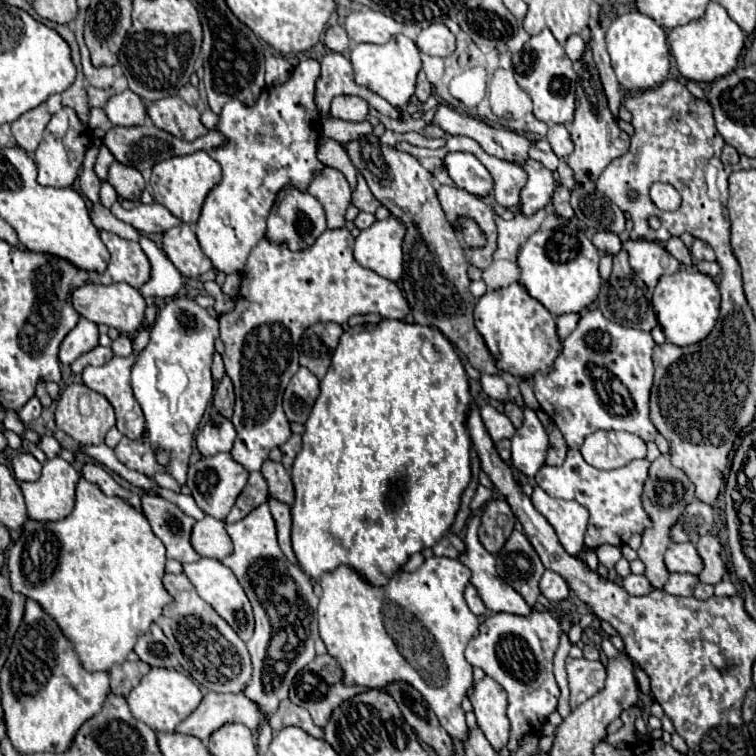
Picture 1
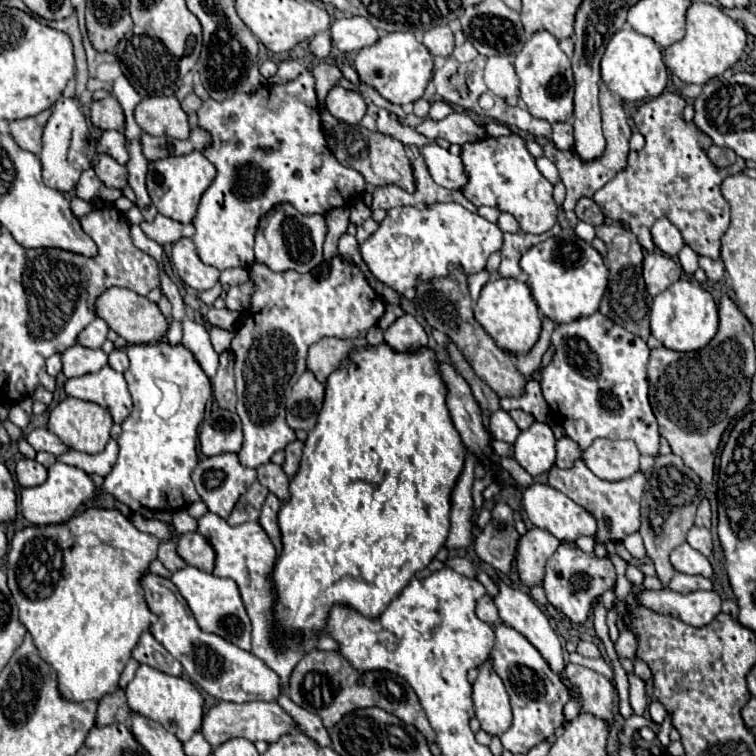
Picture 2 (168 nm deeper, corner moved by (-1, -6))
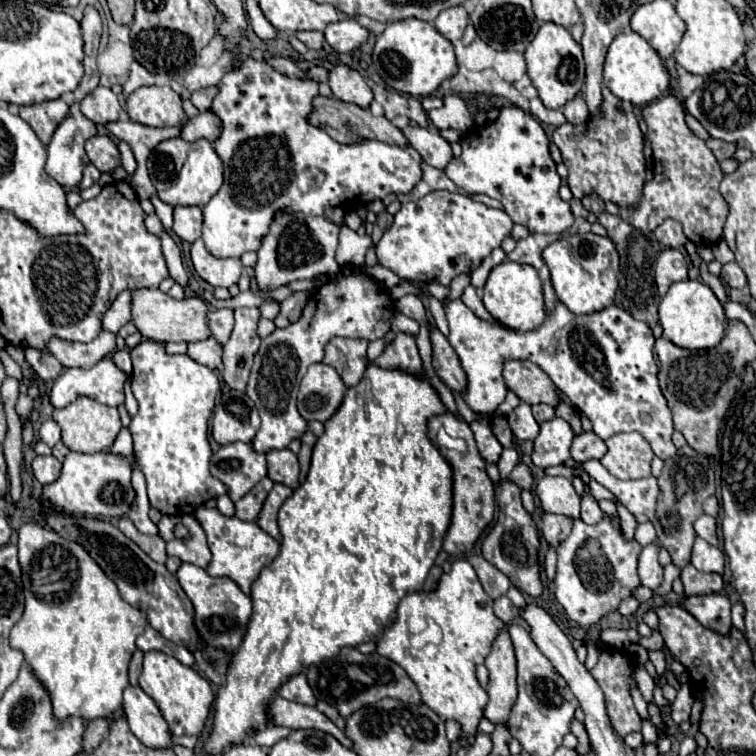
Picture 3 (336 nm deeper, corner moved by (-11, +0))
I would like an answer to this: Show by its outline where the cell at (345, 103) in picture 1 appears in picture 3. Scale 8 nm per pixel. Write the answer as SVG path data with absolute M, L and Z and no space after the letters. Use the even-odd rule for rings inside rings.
M344 64L334 66L330 70L328 84L330 84L334 96L342 102L350 102L360 108L368 108L372 102L370 86L364 82L364 78L354 68L348 68Z

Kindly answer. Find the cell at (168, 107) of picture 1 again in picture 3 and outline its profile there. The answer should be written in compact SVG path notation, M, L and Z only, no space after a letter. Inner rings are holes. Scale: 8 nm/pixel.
M142 86L128 98L128 114L134 122L164 128L186 122L182 98L170 86Z

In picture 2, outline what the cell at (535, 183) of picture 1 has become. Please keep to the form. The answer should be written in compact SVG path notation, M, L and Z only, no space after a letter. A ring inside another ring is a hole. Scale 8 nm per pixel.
M510 134L510 136L500 136L500 138L482 138L476 142L466 142L462 144L462 164L464 172L468 176L466 186L462 186L462 194L466 200L470 200L474 206L496 206L500 212L508 212L516 218L520 224L520 230L526 234L544 234L556 224L556 214L558 206L552 198L552 184L540 174L536 168L536 158L528 152L526 140L520 134Z

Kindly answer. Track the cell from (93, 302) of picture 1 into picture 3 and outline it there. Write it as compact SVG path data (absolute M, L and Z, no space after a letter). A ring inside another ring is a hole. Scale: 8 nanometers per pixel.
M138 288L132 294L132 324L144 338L154 342L196 342L208 338L210 330L206 326L206 310L208 306L196 296L174 300L152 288Z

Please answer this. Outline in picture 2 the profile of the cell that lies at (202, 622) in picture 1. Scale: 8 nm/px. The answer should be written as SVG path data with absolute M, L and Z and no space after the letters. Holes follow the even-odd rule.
M146 572L142 576L142 590L144 600L152 614L158 616L158 622L150 626L152 636L176 658L182 662L184 672L190 676L194 684L206 690L216 700L228 702L276 702L278 696L284 692L280 686L280 678L274 670L270 670L258 656L252 652L240 650L238 646L222 640L220 636L202 632L190 616L184 600L178 596L178 590L170 582L170 578L162 578L158 574Z

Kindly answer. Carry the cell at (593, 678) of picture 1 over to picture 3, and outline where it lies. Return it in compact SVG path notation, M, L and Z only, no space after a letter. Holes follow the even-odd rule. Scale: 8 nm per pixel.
M618 650L602 652L598 664L590 670L598 686L606 696L606 710L614 730L624 738L630 732L642 728L642 718L638 716L632 696L630 696L630 674L634 672L634 662Z

